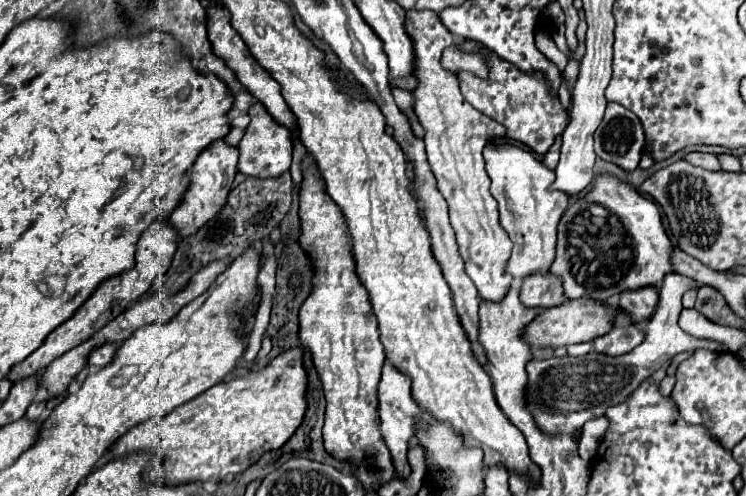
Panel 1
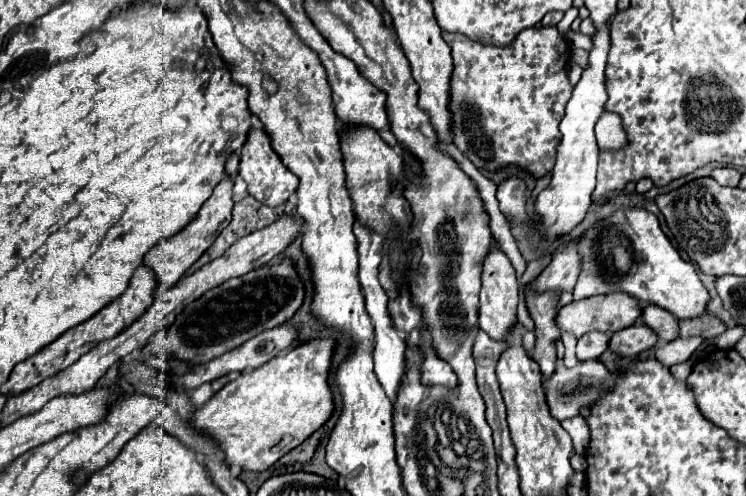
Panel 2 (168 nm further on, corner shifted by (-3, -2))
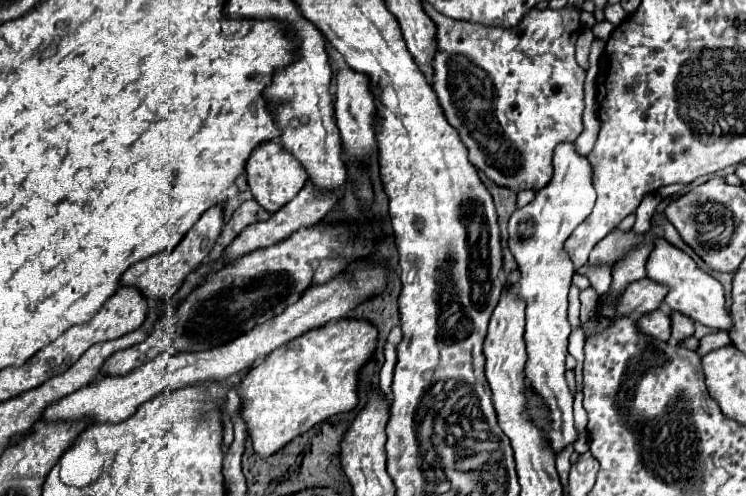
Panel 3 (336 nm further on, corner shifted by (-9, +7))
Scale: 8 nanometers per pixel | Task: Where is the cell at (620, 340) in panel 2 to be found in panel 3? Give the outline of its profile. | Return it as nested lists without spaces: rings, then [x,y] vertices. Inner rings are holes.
[[[656,309],[652,313],[646,313],[638,319],[638,329],[646,335],[652,335],[656,339],[668,341],[670,339],[670,315],[668,311]]]

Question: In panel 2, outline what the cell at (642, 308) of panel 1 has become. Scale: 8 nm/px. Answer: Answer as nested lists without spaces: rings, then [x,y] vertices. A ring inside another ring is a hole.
[[[648,304],[642,308],[642,322],[652,328],[662,340],[670,342],[674,338],[678,338],[678,320],[676,316],[672,316],[668,310],[656,306],[656,304]]]

